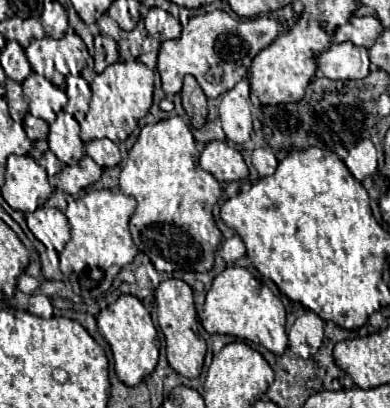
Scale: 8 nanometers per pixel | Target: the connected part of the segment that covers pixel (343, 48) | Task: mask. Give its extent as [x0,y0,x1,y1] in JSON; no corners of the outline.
[317,41,369,79]

